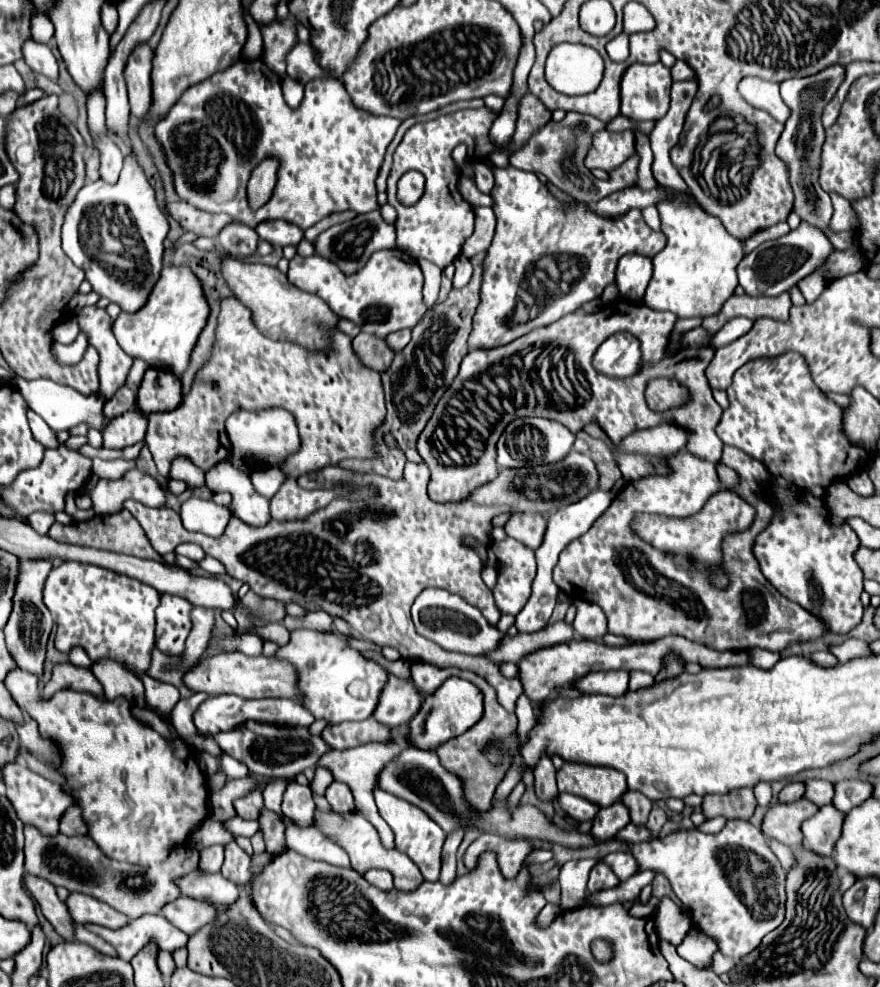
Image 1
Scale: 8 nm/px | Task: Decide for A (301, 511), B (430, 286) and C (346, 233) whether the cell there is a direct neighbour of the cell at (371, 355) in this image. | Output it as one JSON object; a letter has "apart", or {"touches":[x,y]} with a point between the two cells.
{"A":{"touches":[360,359]},"B":"apart","C":"apart"}

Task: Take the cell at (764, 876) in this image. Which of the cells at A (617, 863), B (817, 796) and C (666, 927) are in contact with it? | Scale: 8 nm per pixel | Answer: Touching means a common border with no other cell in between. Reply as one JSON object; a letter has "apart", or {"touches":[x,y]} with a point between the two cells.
{"A":{"touches":[635,860]},"B":"apart","C":{"touches":[689,914]}}

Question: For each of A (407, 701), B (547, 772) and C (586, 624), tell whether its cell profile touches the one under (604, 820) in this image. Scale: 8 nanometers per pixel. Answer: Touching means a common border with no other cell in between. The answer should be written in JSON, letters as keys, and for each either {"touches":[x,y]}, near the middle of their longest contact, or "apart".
{"A":"apart","B":"apart","C":"apart"}

